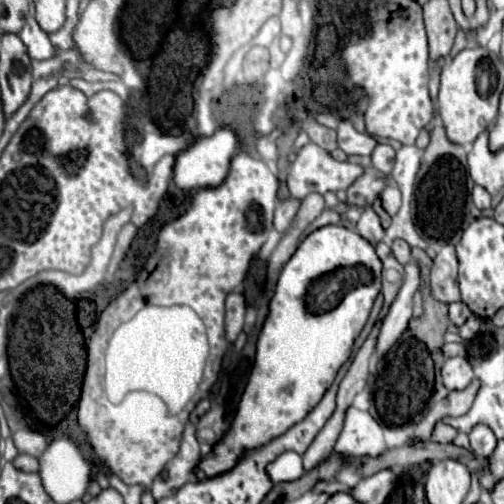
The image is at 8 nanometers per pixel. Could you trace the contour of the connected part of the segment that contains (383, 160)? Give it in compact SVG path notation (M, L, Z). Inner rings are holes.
M381 143L381 145L375 147L371 159L373 159L373 167L375 169L379 169L385 175L389 175L391 169L393 169L393 163L395 163L395 149L391 145L383 145Z

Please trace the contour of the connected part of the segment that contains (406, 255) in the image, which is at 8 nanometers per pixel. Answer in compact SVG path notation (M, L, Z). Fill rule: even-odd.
M395 239L395 241L391 243L391 249L393 249L393 255L397 257L397 261L399 261L401 265L407 265L407 263L411 261L411 247L409 247L403 239Z

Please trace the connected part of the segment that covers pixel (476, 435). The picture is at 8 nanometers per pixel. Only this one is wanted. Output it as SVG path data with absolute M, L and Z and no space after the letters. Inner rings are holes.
M485 425L473 427L473 431L469 433L469 441L471 441L473 453L479 459L487 459L493 453L495 445L497 445L497 439L495 439L493 431L489 431L489 427L485 427Z

